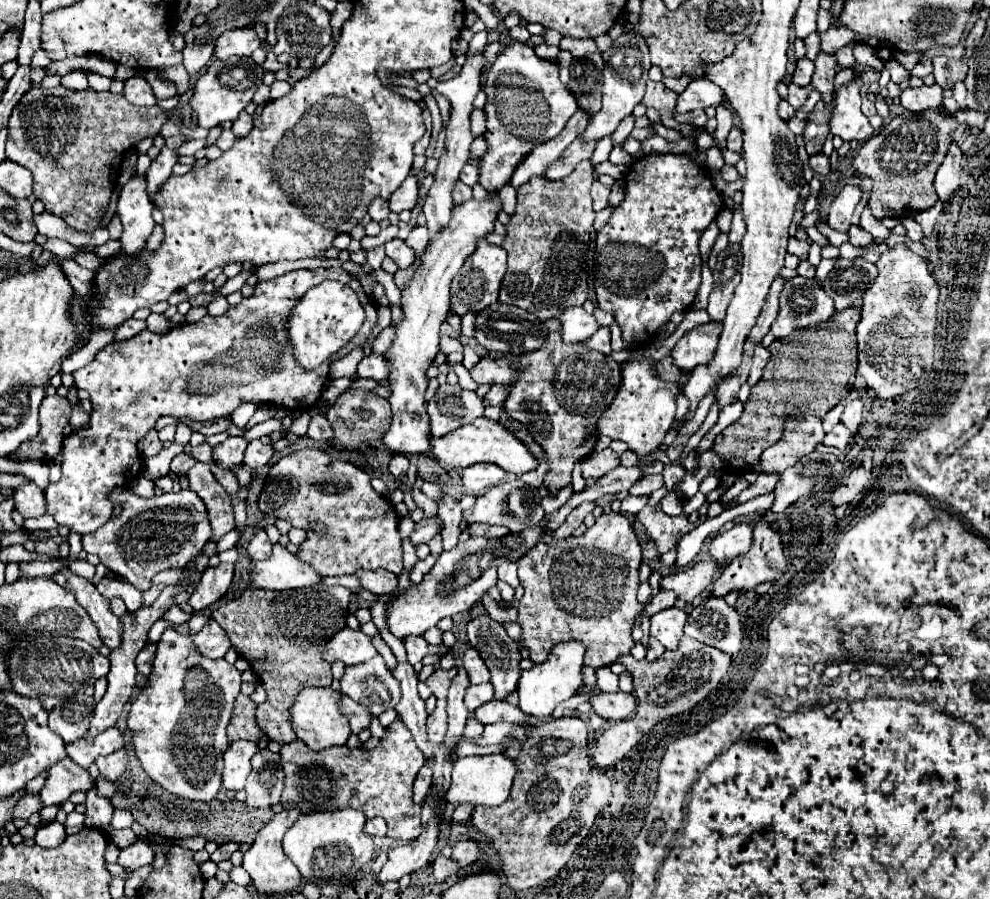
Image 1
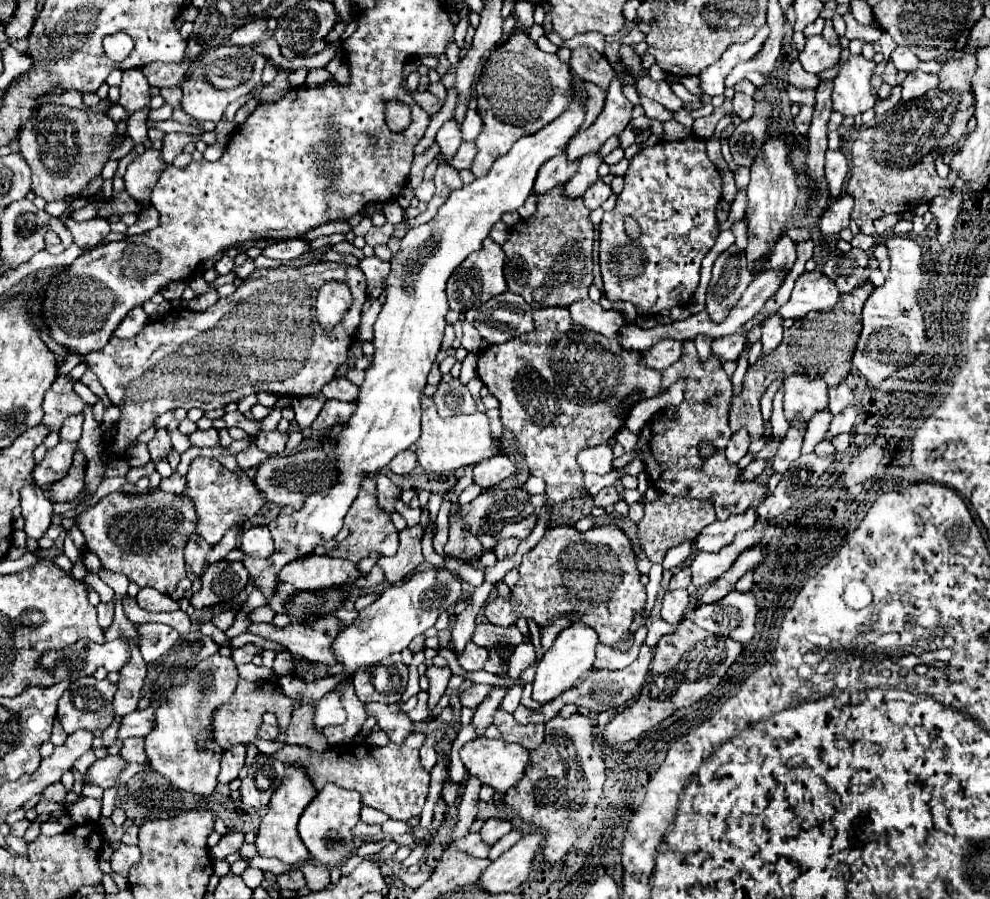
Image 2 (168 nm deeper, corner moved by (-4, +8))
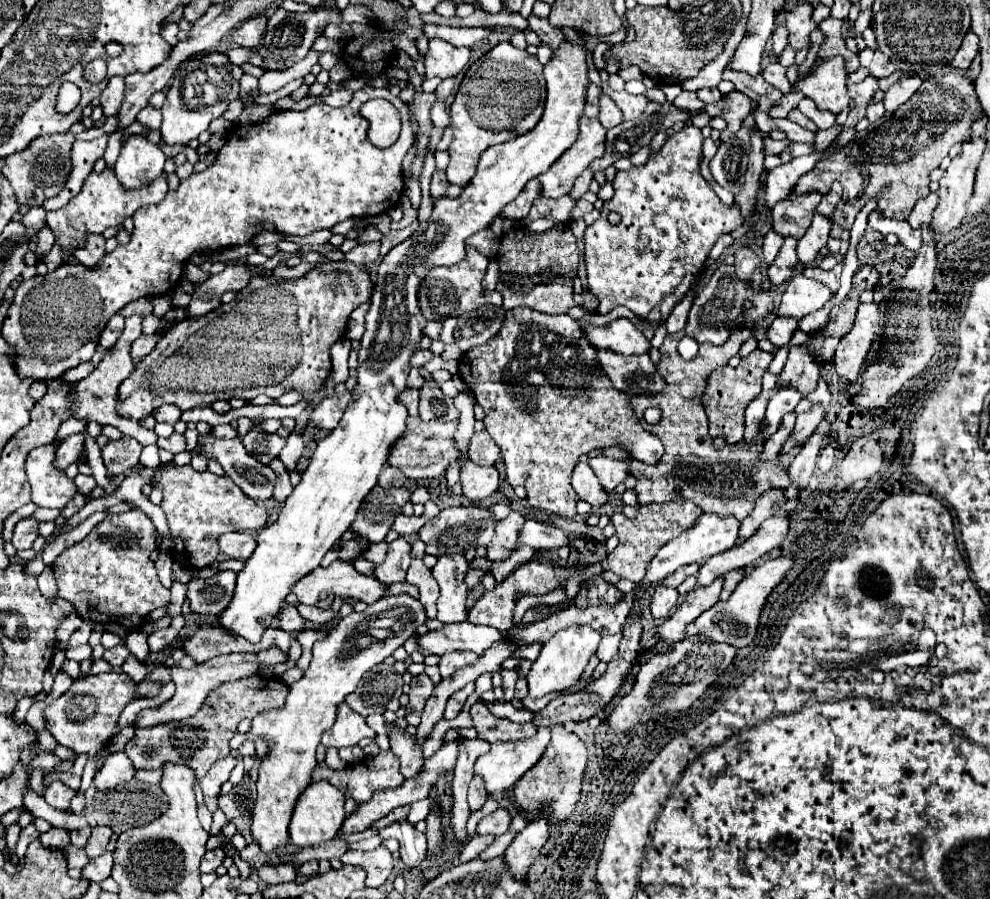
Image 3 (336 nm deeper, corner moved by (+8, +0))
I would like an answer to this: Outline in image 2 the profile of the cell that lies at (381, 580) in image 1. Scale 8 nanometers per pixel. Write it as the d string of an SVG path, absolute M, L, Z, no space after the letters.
M421 524L405 528L403 532L399 532L399 554L393 558L379 558L377 560L377 566L385 574L385 582L389 582L389 584L401 582L419 564L423 564L421 534L423 534Z

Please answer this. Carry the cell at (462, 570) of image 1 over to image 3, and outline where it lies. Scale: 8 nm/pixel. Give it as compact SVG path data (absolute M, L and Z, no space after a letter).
M383 596L367 606L365 612L351 612L345 616L325 640L313 646L313 658L303 678L289 686L287 700L277 710L265 710L251 720L249 734L265 738L269 752L263 756L257 778L257 800L251 816L251 832L263 852L283 848L289 840L287 828L297 796L311 784L311 772L317 766L315 750L325 728L331 728L337 708L347 694L351 694L363 674L375 664L381 664L403 642L415 634L417 626L425 622L425 608L419 600L401 596Z

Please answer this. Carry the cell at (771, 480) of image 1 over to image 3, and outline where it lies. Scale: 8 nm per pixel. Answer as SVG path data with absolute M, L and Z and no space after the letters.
M813 404L807 412L797 416L797 424L795 424L791 438L795 438L797 442L803 442L805 438L809 438L815 432L815 428L819 426L819 422L823 418L825 418L825 408L821 404Z

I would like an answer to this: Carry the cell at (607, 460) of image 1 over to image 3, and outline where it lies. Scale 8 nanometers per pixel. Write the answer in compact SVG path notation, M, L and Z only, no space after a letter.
M579 462L573 470L573 488L577 490L579 498L589 502L591 506L605 506L609 500L609 494L603 490L599 478L595 476L593 468L585 462Z

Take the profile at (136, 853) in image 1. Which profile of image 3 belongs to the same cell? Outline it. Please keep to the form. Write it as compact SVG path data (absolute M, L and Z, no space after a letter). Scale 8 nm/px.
M103 852L101 856L89 860L89 864L81 870L81 874L91 882L103 882L105 878L111 876L111 868L113 868L113 854Z

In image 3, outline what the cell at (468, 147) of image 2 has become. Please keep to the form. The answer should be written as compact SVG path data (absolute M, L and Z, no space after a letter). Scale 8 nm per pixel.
M435 172L433 180L431 180L431 196L435 202L447 196L447 186L449 186L449 180L447 180L445 172Z

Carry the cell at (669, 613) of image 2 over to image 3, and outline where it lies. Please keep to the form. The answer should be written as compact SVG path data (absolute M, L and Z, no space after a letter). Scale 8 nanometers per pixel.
M659 584L655 588L653 600L651 600L651 614L655 620L667 620L669 614L673 612L673 608L677 606L677 590L669 588L665 584Z

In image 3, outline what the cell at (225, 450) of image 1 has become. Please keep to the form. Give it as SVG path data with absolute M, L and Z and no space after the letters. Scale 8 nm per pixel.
M173 432L169 438L161 438L161 436L159 436L159 438L157 438L157 446L169 450L171 454L177 454L177 452L183 452L183 450L185 450L185 438L183 438L183 434Z

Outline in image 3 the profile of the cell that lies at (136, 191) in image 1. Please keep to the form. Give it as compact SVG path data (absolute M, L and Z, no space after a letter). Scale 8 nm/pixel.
M131 136L115 162L115 174L125 188L141 188L153 182L163 172L167 156L159 148L147 140L147 136Z

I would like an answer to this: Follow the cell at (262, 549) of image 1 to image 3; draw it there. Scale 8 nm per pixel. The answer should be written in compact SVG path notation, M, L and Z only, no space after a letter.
M229 532L219 536L219 552L223 552L229 558L247 560L247 556L253 554L255 544L255 536L249 532Z

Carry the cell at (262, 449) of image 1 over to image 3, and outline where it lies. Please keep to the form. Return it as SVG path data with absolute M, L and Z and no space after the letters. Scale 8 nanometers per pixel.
M259 426L251 428L241 442L245 450L251 456L257 456L257 460L261 460L263 464L269 464L273 458L277 458L281 448L285 446L285 438L281 438L279 434L267 434Z

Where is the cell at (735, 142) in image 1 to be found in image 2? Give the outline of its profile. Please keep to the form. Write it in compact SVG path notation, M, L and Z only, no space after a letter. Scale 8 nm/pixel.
M735 94L733 96L733 110L735 110L735 114L743 120L743 122L747 122L751 116L753 116L753 96L747 96L747 94Z

